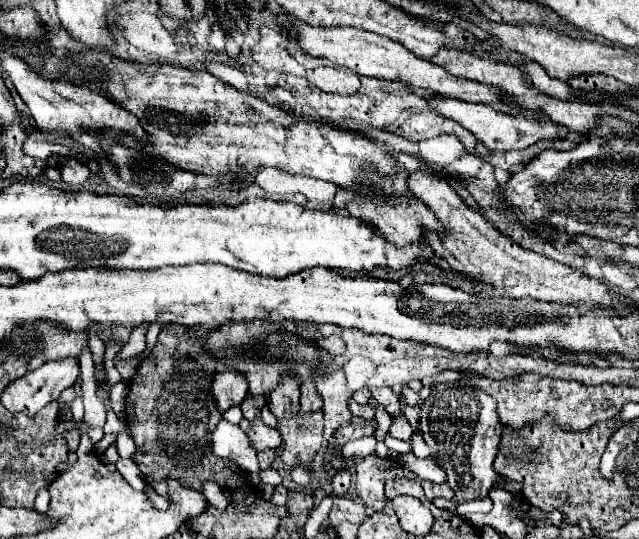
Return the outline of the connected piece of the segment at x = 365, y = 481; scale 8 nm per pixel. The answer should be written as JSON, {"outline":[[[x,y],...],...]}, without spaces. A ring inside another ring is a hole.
{"outline":[[[375,455],[355,457],[355,489],[363,503],[375,511],[385,507],[385,483],[390,478],[411,477],[403,465],[391,465],[389,459]]]}

